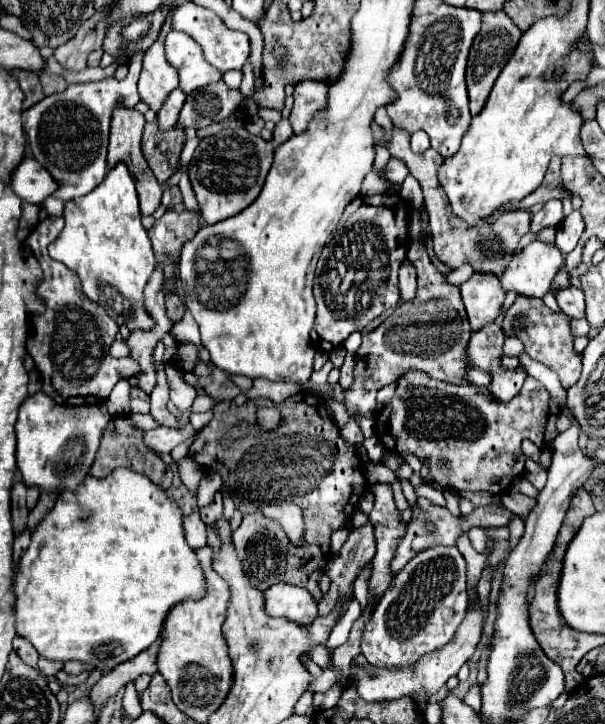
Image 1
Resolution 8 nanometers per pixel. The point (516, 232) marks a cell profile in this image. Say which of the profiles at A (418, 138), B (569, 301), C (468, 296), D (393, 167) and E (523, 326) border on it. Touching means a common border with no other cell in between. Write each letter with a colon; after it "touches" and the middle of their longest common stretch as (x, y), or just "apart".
A: touches (411, 147)
B: apart
C: touches (488, 272)
D: touches (403, 162)
E: apart

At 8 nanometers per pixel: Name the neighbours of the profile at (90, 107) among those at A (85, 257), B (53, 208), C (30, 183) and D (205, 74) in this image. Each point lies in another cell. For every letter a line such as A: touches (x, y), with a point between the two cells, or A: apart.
A: touches (89, 192)
B: touches (58, 199)
C: touches (48, 173)
D: apart

